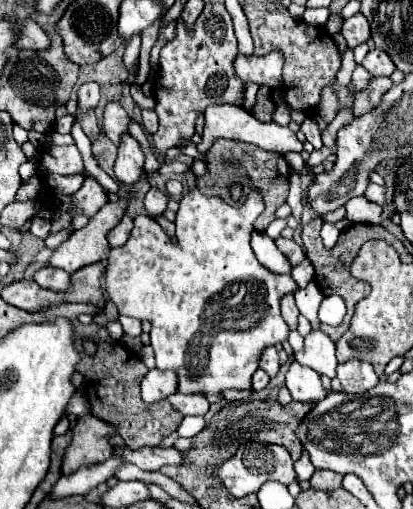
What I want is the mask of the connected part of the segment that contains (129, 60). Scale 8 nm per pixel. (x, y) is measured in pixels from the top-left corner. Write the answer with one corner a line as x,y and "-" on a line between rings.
134,36
134,38
132,38
132,42
130,42
130,46
125,49
123,56
124,64
128,68
129,72
132,72
135,65
137,64
139,54
140,38
138,38
138,36

